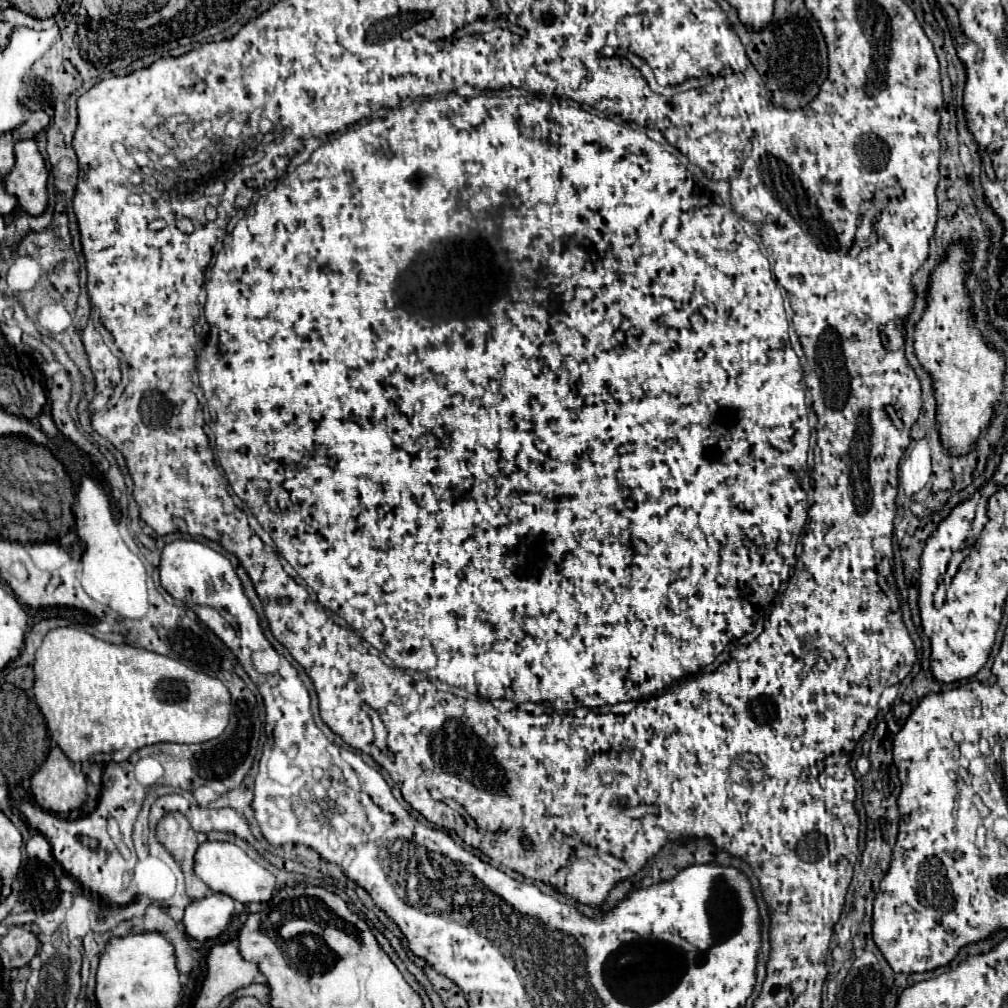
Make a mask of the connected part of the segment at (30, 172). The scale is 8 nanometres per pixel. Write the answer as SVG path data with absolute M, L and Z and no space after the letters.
M35 139L15 143L15 167L5 179L5 189L29 215L41 215L47 207L47 169Z

